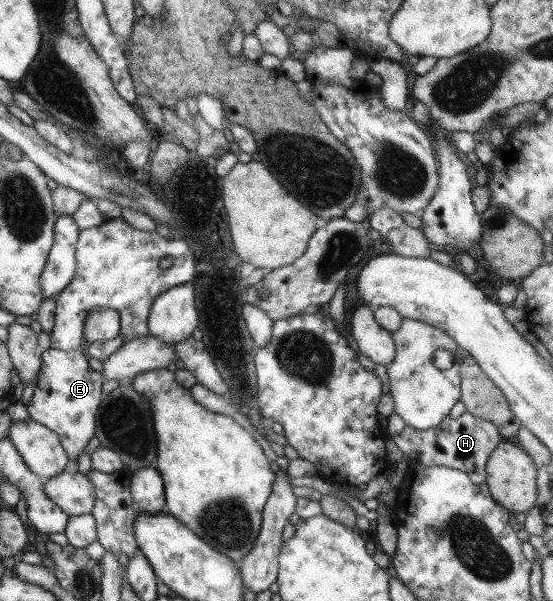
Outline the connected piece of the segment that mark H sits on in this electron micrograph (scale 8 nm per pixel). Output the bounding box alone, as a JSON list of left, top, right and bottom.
[394,412,505,485]

